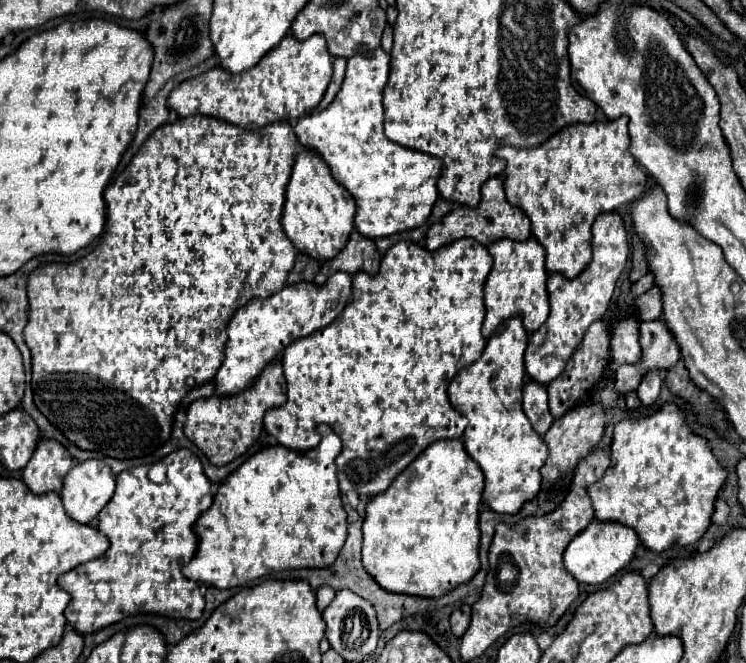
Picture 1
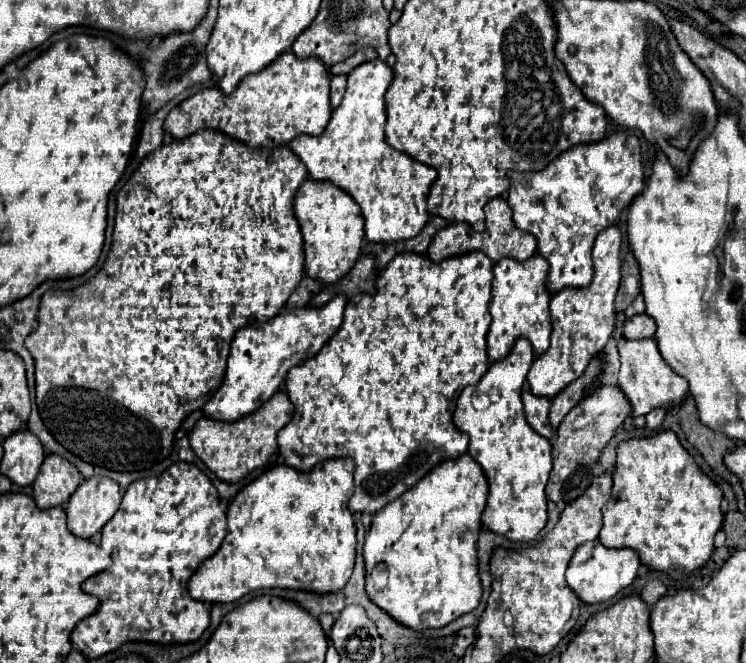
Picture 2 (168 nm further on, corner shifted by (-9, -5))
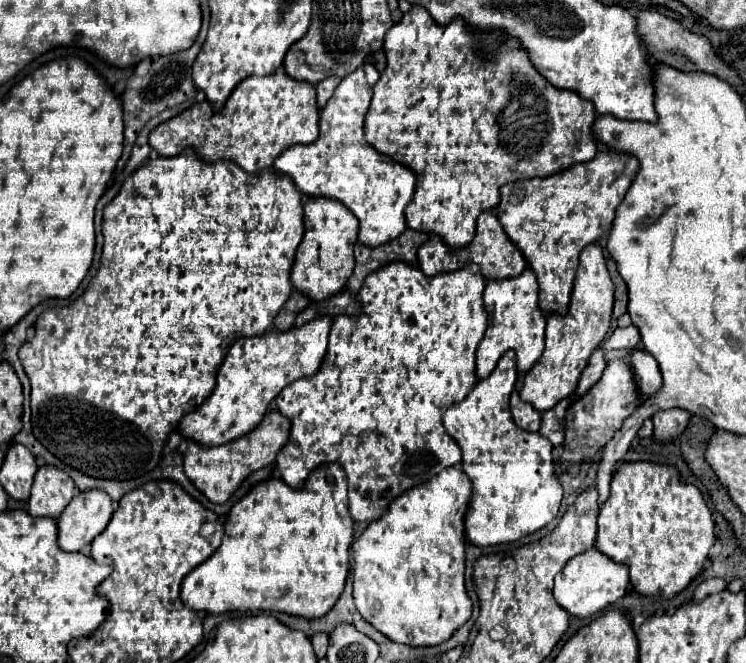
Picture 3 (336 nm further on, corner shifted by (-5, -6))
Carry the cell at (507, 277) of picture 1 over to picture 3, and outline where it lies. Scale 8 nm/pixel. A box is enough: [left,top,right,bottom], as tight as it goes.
[476,267,546,377]

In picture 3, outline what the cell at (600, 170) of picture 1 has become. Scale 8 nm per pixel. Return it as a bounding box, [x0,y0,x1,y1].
[496,149,638,315]

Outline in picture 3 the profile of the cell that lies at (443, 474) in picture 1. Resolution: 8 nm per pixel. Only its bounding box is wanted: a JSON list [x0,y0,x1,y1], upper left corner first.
[352,467,472,647]

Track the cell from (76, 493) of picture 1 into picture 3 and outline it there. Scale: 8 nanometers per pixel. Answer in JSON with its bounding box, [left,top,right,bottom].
[58,489,114,551]

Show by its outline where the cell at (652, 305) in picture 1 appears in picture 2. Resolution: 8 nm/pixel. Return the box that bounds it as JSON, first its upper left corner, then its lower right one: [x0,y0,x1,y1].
[624,314,656,340]

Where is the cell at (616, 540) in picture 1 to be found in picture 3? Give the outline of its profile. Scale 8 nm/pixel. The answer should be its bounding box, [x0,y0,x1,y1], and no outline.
[554,547,630,617]

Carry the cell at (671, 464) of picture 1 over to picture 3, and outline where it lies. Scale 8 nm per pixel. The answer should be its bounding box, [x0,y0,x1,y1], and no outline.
[594,463,716,597]

